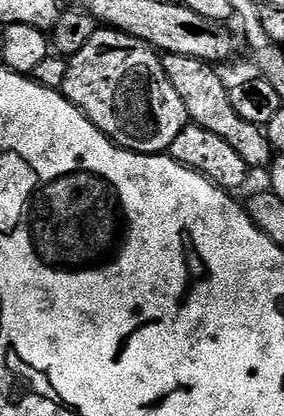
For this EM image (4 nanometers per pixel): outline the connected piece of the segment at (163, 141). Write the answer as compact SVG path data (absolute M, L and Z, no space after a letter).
M99 28L92 40L88 40L88 44L80 48L80 52L68 59L66 67L68 76L64 76L60 93L120 148L137 154L165 154L169 151L172 140L176 140L176 136L180 136L180 132L188 125L184 100L180 100L180 92L172 88L162 67L161 57L131 34Z

